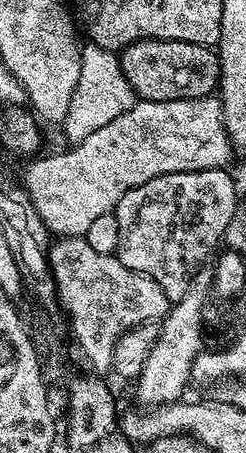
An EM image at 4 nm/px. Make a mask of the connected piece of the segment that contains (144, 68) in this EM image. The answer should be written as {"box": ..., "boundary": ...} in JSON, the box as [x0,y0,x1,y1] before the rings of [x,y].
{"box":[120,39,220,101],"boundary":[[[137,39],[120,52],[122,72],[128,77],[139,100],[176,101],[177,99],[204,99],[220,87],[220,65],[214,47],[196,45],[188,41],[167,39]]]}

